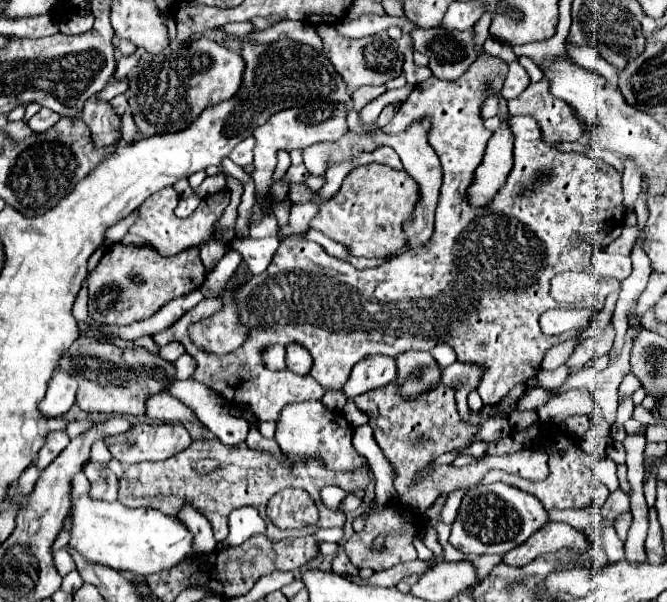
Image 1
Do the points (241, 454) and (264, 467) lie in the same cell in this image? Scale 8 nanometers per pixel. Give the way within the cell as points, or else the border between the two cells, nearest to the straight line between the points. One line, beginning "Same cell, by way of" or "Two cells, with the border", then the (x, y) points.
Same cell, by way of (252, 462)

